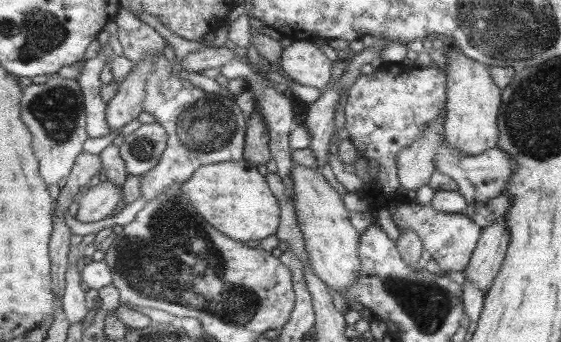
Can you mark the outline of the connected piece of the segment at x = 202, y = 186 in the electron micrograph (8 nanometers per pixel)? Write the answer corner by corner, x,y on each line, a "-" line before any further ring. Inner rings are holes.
244,159
198,167
188,180
180,184
180,190
206,222
234,241
264,240
275,235
281,209
268,191
264,177

